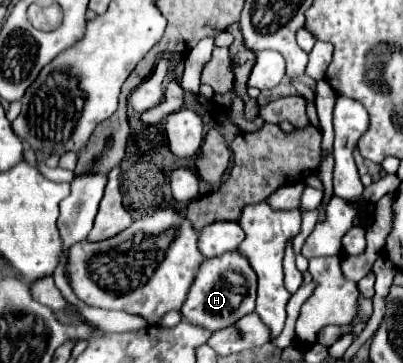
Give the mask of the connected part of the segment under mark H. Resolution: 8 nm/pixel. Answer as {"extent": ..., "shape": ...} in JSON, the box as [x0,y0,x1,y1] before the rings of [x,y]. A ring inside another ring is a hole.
{"extent":[181,251,257,333],"shape":[[[229,251],[225,255],[205,259],[199,265],[195,281],[181,307],[181,315],[185,321],[195,323],[211,333],[219,329],[227,329],[241,317],[255,311],[255,289],[257,289],[257,277],[249,261],[237,251]]]}

